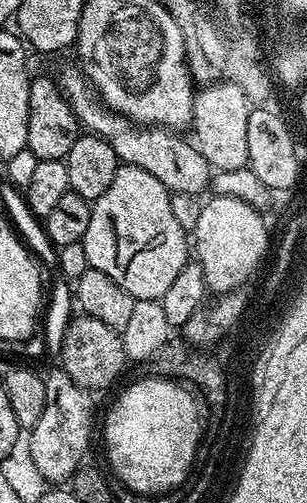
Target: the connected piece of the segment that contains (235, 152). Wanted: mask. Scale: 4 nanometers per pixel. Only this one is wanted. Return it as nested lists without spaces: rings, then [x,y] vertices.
[[[218,81],[200,86],[195,92],[195,108],[191,114],[191,127],[195,131],[193,143],[210,168],[228,171],[248,166],[249,113],[252,102],[243,100],[234,81]]]

